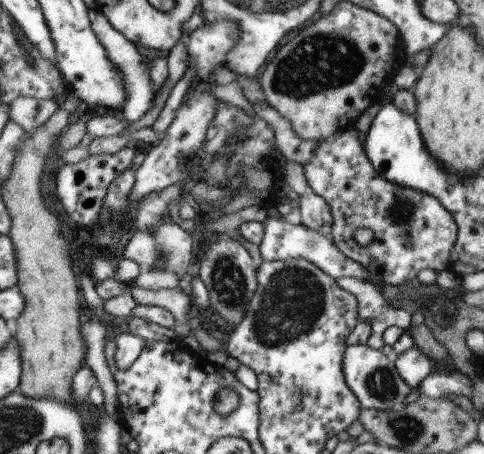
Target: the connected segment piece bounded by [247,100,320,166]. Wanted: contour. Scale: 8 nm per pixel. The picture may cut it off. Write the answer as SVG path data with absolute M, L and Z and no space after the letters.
M265 100L257 103L247 102L255 112L255 115L268 122L269 128L276 133L276 148L279 150L284 162L293 161L303 166L311 163L316 155L319 140L301 140L295 132L289 120L285 120L276 109L271 108Z

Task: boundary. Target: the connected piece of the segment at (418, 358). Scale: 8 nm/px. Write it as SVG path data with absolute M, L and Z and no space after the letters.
M415 346L401 352L394 361L396 371L411 389L433 370L432 362Z

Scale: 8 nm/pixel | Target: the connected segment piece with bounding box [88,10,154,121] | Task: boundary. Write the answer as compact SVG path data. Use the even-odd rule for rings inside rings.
M88 10L88 16L91 20L91 26L96 32L96 36L99 38L101 44L108 52L108 56L116 62L117 68L121 70L121 76L124 77L125 89L128 90L128 100L125 106L121 108L123 118L131 121L141 118L145 112L152 106L153 102L153 88L151 88L151 82L149 82L149 75L147 66L145 66L144 56L141 56L137 50L135 50L134 44L131 44L121 33L102 15L98 10Z

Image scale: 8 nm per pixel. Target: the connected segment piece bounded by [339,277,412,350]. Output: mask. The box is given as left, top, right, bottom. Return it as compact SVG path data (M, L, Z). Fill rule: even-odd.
M340 278L341 288L352 293L360 304L360 316L370 326L370 335L366 344L372 349L380 350L384 345L384 331L393 325L406 330L411 324L411 315L403 308L395 308L387 304L376 285L357 278Z

